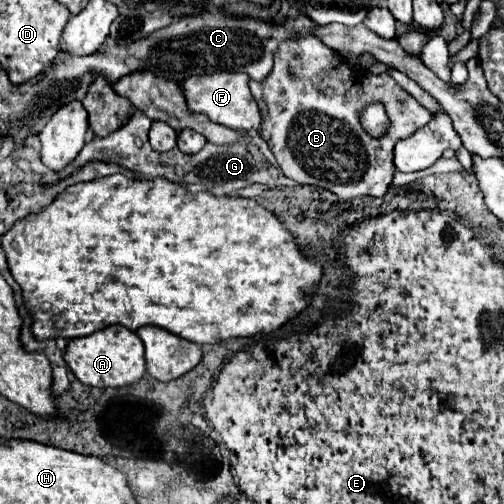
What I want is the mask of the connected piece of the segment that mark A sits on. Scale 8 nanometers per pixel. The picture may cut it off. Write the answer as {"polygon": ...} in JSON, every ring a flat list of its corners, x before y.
{"polygon":[[108,326,100,332,68,340,64,360,66,360,66,366,74,372,74,376,82,384,100,386,100,388,120,388,120,386,136,384,146,372,144,346,140,344,140,338,136,336,136,332,124,326]]}

